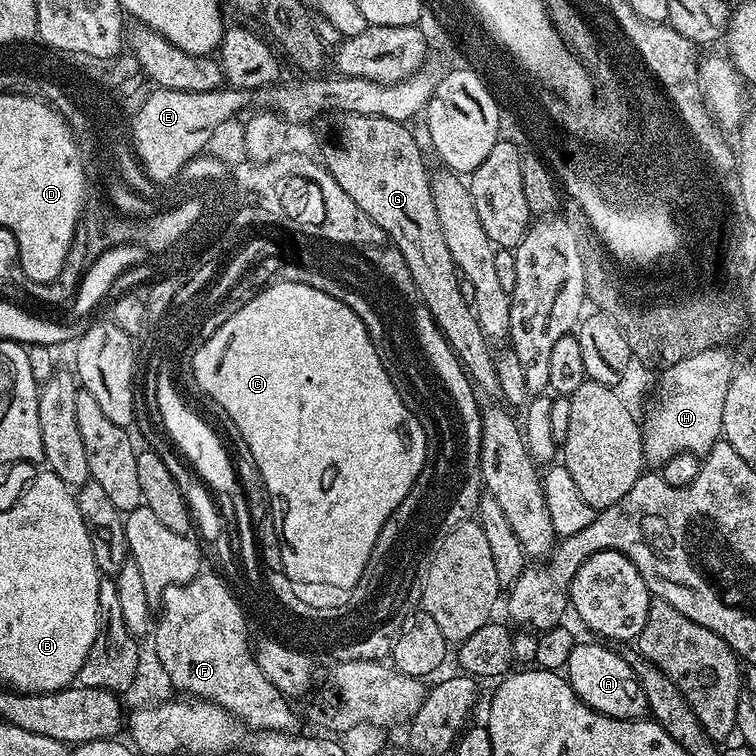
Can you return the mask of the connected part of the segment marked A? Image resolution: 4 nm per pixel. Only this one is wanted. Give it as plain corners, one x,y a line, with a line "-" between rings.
577,642
574,650
570,650
570,660
566,669
568,685
582,702
586,702
586,706
590,706
596,712
619,720
641,719
648,712
648,703
634,670
625,662
619,651
615,652
612,649
615,647
604,642
596,643
600,644

